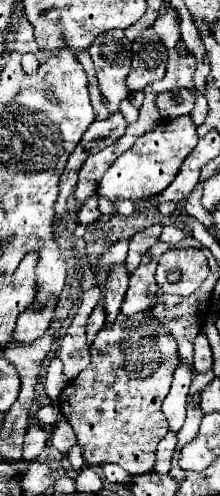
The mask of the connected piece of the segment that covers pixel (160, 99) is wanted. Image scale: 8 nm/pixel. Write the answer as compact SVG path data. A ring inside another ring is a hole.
M190 89L166 91L156 97L156 105L164 119L176 119L180 115L190 115L194 101L196 101L196 97Z

